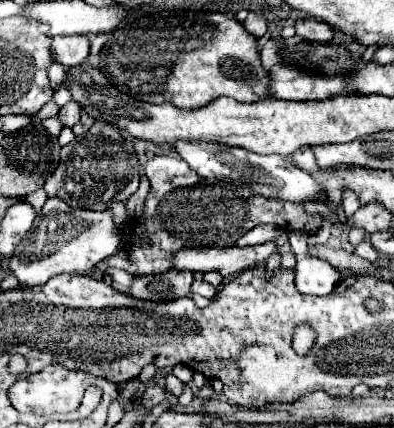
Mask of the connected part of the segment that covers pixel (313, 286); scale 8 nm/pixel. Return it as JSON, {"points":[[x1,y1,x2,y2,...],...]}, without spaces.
{"points":[[289,231,289,242,296,258,295,286,307,295,329,295,339,283,339,273,317,257,307,257,307,233]]}

